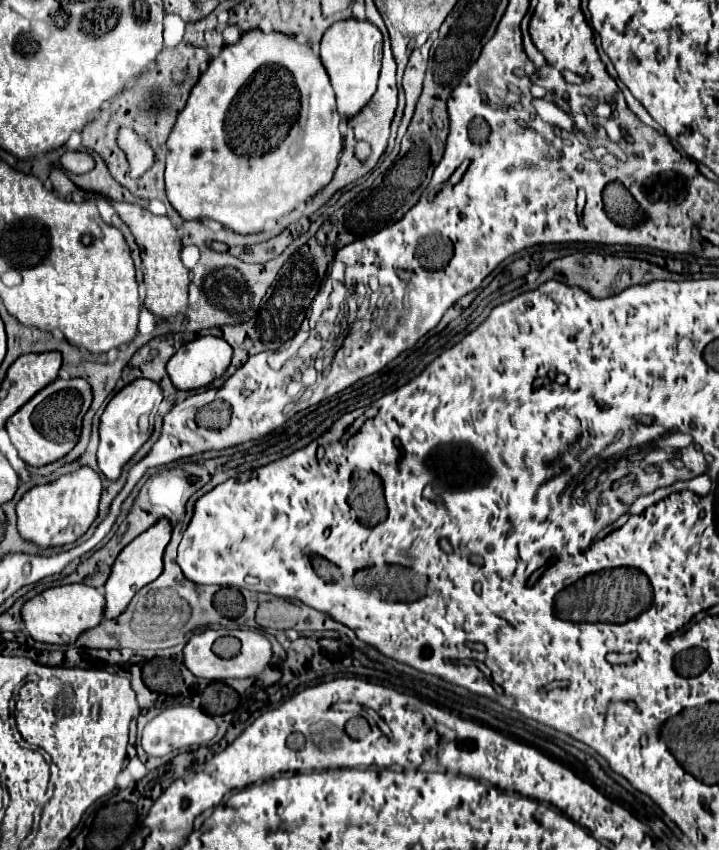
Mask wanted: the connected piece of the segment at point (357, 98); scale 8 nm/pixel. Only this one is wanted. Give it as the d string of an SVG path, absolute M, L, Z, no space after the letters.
M350 18L336 22L326 30L320 42L320 60L336 92L338 112L346 118L352 118L370 102L376 92L382 62L382 34L374 24L368 24L366 20Z

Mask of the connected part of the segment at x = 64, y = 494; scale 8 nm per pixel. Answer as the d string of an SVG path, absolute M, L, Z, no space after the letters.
M88 466L78 468L72 474L60 476L58 480L54 480L50 484L34 486L32 490L28 490L24 494L24 498L16 506L18 532L20 532L20 536L24 536L24 540L28 540L40 548L72 544L96 520L100 494L102 494L100 476Z

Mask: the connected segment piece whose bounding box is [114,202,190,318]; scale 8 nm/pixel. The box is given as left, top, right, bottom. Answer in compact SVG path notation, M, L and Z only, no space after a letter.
M114 204L116 214L124 220L124 224L130 228L144 262L144 286L146 286L146 300L144 306L158 318L174 318L188 306L188 268L184 268L180 260L182 242L176 232L176 228L170 224L166 216L154 216L148 210L136 206L136 204Z

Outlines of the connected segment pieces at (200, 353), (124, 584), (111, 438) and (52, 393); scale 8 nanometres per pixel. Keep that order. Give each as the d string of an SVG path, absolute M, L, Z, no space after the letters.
M200 336L184 344L168 362L168 374L178 390L196 390L220 378L232 360L232 348L224 338Z
M168 518L158 520L154 526L150 526L146 532L142 532L138 538L134 538L116 558L112 574L106 582L106 618L116 618L120 616L126 606L130 604L130 600L134 598L134 594L146 586L148 582L156 580L162 574L162 554L164 548L168 546L172 536L172 524Z
M134 380L132 384L124 386L106 406L100 418L100 446L96 452L98 468L108 480L118 480L124 464L138 452L138 448L150 438L154 428L154 418L158 406L162 402L160 386L152 380Z
M82 378L54 380L40 394L36 394L28 404L24 404L8 422L6 432L18 450L18 456L30 466L46 466L64 458L78 442L82 418L92 404L90 384Z

